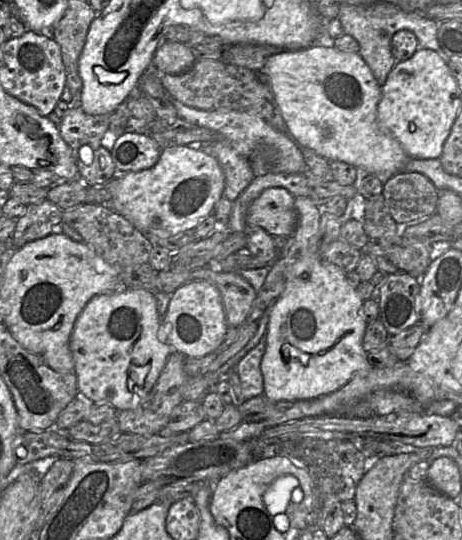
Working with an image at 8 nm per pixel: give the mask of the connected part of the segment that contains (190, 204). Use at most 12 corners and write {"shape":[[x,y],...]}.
{"shape":[[161,149],[101,205],[143,234],[196,228],[223,196],[215,157]]}

